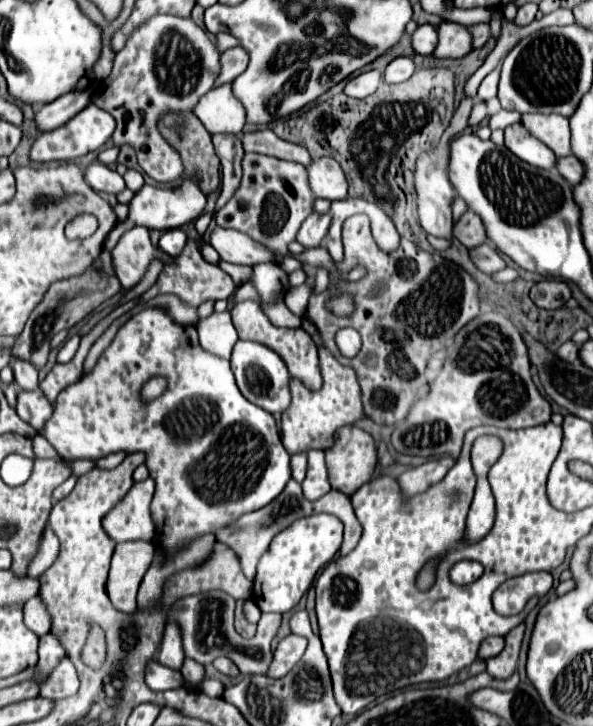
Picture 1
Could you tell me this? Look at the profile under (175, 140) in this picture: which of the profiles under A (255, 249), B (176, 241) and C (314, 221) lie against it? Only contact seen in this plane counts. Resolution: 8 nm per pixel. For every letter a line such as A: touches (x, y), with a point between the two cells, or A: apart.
A: apart
B: apart
C: apart

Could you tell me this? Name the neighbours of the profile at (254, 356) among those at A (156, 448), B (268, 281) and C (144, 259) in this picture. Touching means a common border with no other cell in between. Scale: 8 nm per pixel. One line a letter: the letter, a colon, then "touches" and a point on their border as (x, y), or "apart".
A: touches (242, 394)
B: apart
C: apart

